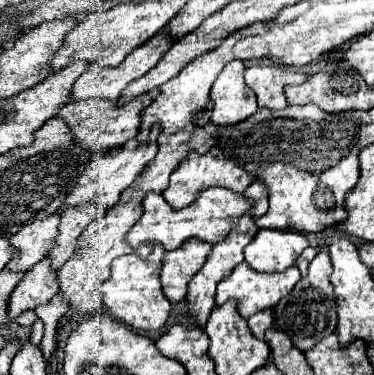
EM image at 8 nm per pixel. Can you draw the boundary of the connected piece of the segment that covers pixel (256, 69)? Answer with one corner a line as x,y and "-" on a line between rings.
257,63
247,67
245,71
245,83
255,91
259,107
267,109
285,109
285,87
287,85
299,85
307,79
305,73
301,73
297,67
281,69
281,65
269,65
269,63

